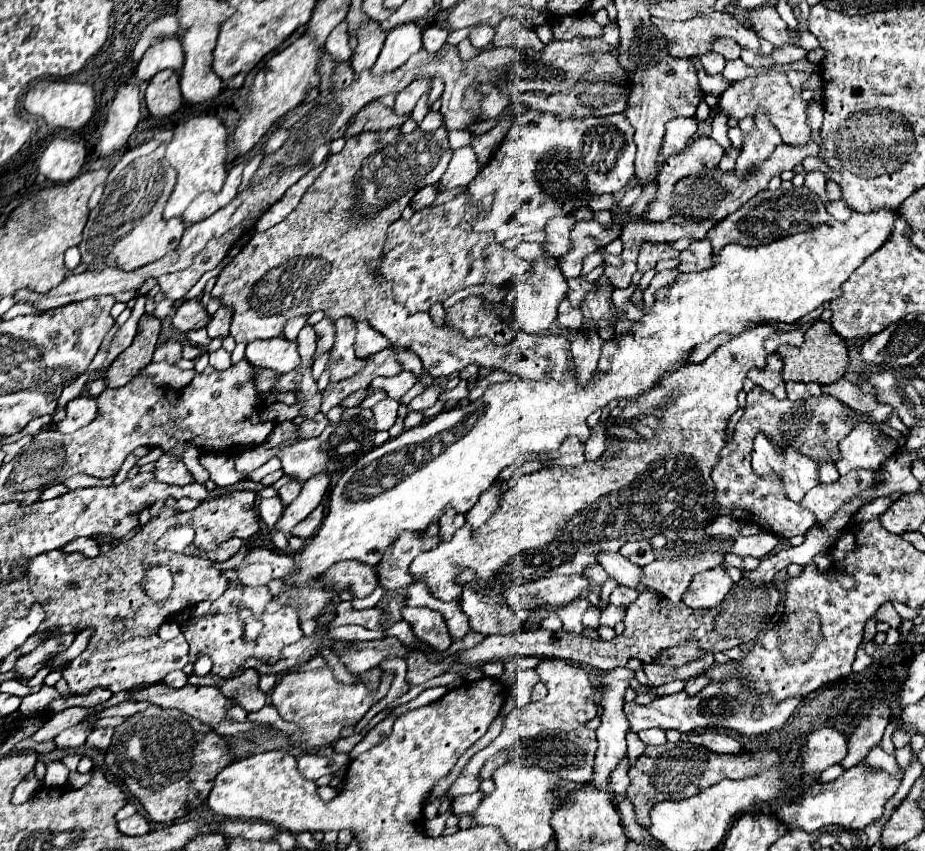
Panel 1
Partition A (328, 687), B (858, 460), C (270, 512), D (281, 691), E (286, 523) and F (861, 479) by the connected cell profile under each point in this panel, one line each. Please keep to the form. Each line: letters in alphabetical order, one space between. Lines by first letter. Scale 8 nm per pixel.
A D
B
C
E
F

